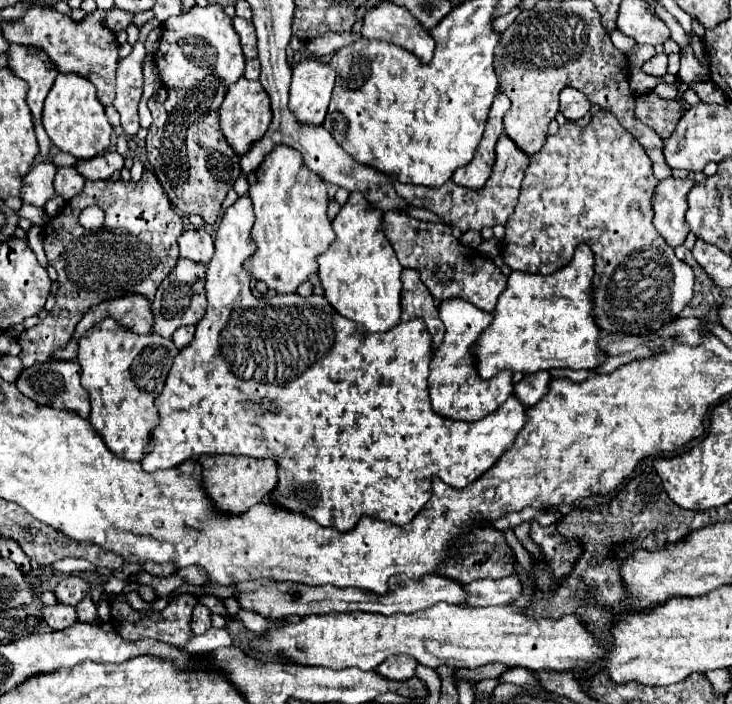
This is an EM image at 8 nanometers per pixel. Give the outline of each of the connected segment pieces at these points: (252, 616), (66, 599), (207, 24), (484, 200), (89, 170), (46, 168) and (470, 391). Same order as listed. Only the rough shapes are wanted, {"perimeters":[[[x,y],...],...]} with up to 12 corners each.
{"perimeters":[[[238,611],[238,619],[246,629],[262,633],[266,619],[254,611]],[[68,575],[56,585],[58,601],[78,605],[90,593],[86,579]],[[218,3],[164,21],[154,63],[166,89],[246,67]],[[506,133],[482,189],[400,183],[408,205],[446,225],[482,231],[506,225],[530,155]],[[106,151],[76,169],[86,179],[110,179],[124,157]],[[53,163],[37,164],[22,181],[22,203],[44,207],[55,195]],[[464,299],[440,303],[446,335],[430,363],[432,409],[478,421],[512,393],[482,379],[474,345],[492,325]]]}

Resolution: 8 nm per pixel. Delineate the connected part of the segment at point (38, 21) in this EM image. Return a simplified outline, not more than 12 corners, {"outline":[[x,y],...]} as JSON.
{"outline":[[34,5],[2,25],[10,43],[86,75],[112,105],[118,65],[106,9],[82,21]]}

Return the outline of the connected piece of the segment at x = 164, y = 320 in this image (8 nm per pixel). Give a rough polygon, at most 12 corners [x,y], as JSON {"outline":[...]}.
{"outline":[[180,257],[152,301],[154,333],[172,337],[208,305],[206,265]]}

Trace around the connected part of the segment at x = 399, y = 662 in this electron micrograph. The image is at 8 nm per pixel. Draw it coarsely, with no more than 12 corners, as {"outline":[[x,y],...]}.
{"outline":[[390,657],[376,673],[392,681],[414,677],[412,657]]}

